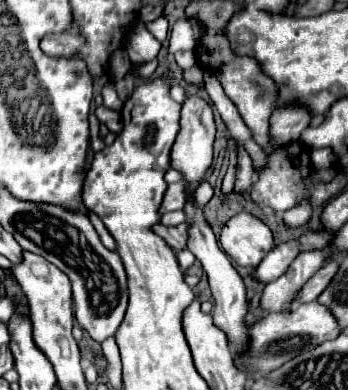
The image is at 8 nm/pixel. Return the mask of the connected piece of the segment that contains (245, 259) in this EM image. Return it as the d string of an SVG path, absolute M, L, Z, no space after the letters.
M240 212L226 222L220 234L220 244L236 264L250 268L256 268L274 248L270 228L248 212Z

